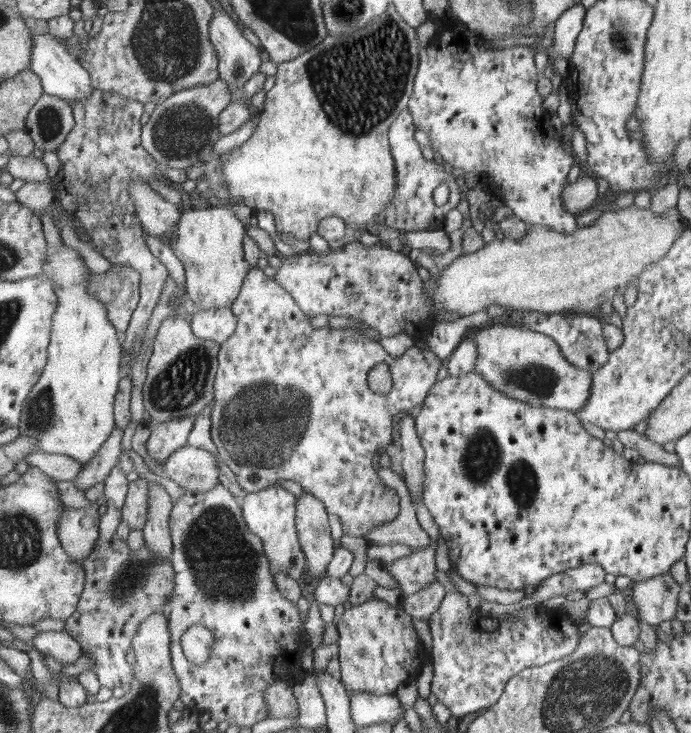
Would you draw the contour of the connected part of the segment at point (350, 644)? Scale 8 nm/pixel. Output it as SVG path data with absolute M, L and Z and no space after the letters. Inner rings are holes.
M369 599L358 605L351 605L344 610L342 618L336 623L339 628L339 662L341 664L341 681L344 682L349 694L357 691L370 692L376 695L388 695L401 688L418 675L424 659L421 658L421 642L413 624L413 618L403 606L391 606L381 599Z

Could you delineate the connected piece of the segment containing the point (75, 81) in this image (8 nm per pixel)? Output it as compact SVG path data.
M37 34L33 36L33 57L31 59L31 70L42 79L43 88L47 94L61 97L71 106L74 102L87 98L93 89L91 74L80 64L77 58L71 56L61 42L57 42L51 34Z

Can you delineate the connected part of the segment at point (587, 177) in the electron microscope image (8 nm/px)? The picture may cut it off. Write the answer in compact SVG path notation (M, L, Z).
M581 172L575 183L566 182L562 197L567 210L577 215L581 210L591 208L593 202L597 198L601 198L601 195L594 175L588 172Z

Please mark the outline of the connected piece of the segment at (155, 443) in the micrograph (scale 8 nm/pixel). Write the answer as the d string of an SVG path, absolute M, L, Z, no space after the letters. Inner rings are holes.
M183 417L153 425L146 443L147 454L165 464L171 454L188 444L194 423L195 418Z

